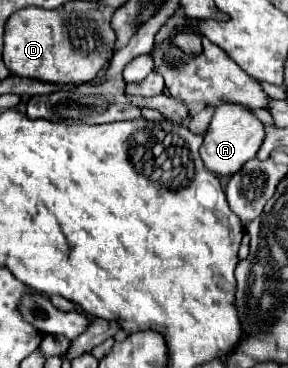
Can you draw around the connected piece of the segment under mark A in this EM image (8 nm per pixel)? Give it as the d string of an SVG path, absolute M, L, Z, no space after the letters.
M222 104L216 106L208 132L204 136L204 144L200 148L200 156L208 172L216 176L232 176L236 174L248 160L256 158L256 152L264 140L264 126L262 122L252 116L244 106L238 104Z

